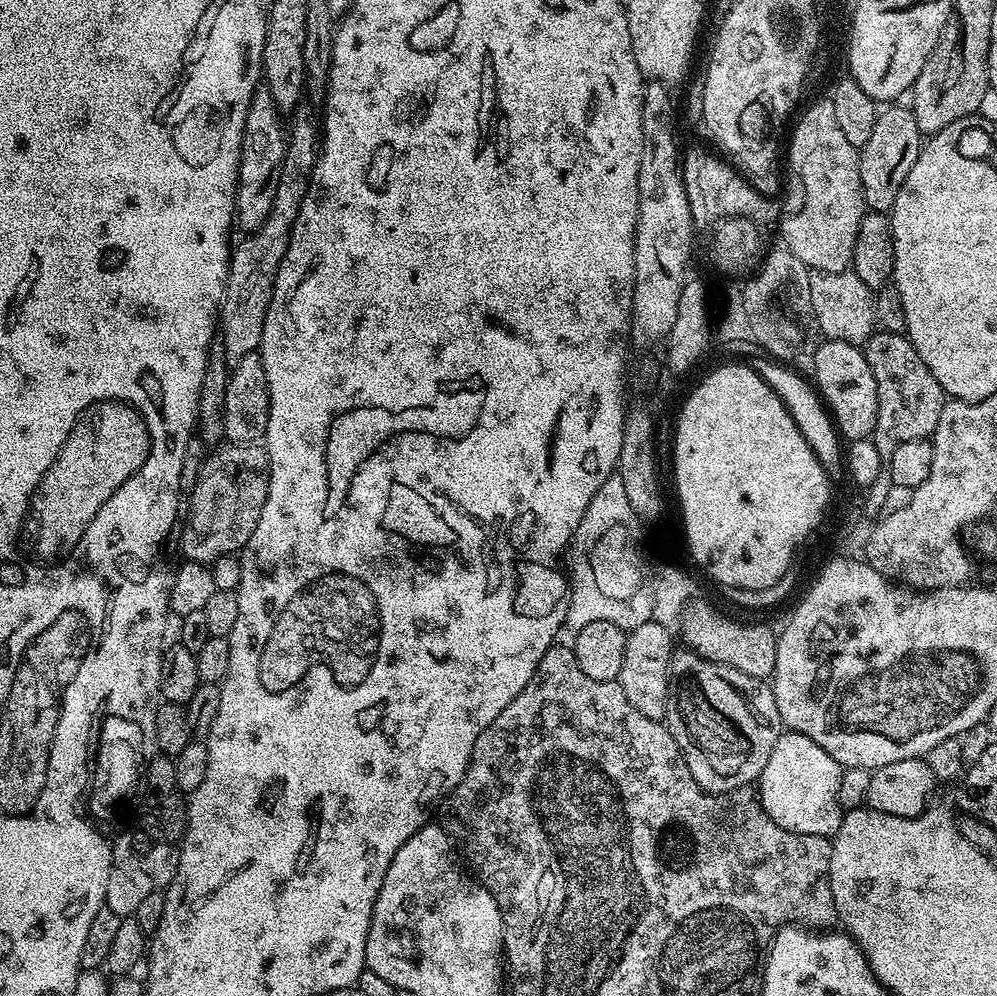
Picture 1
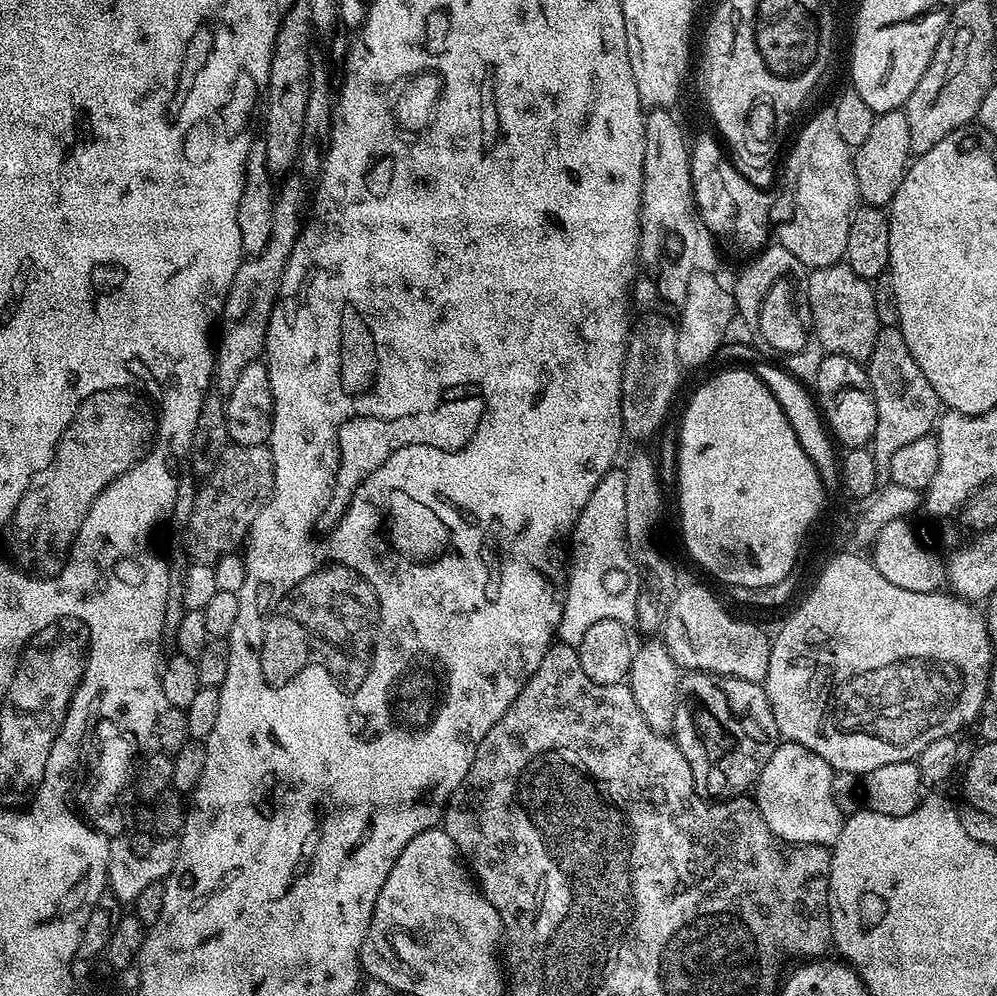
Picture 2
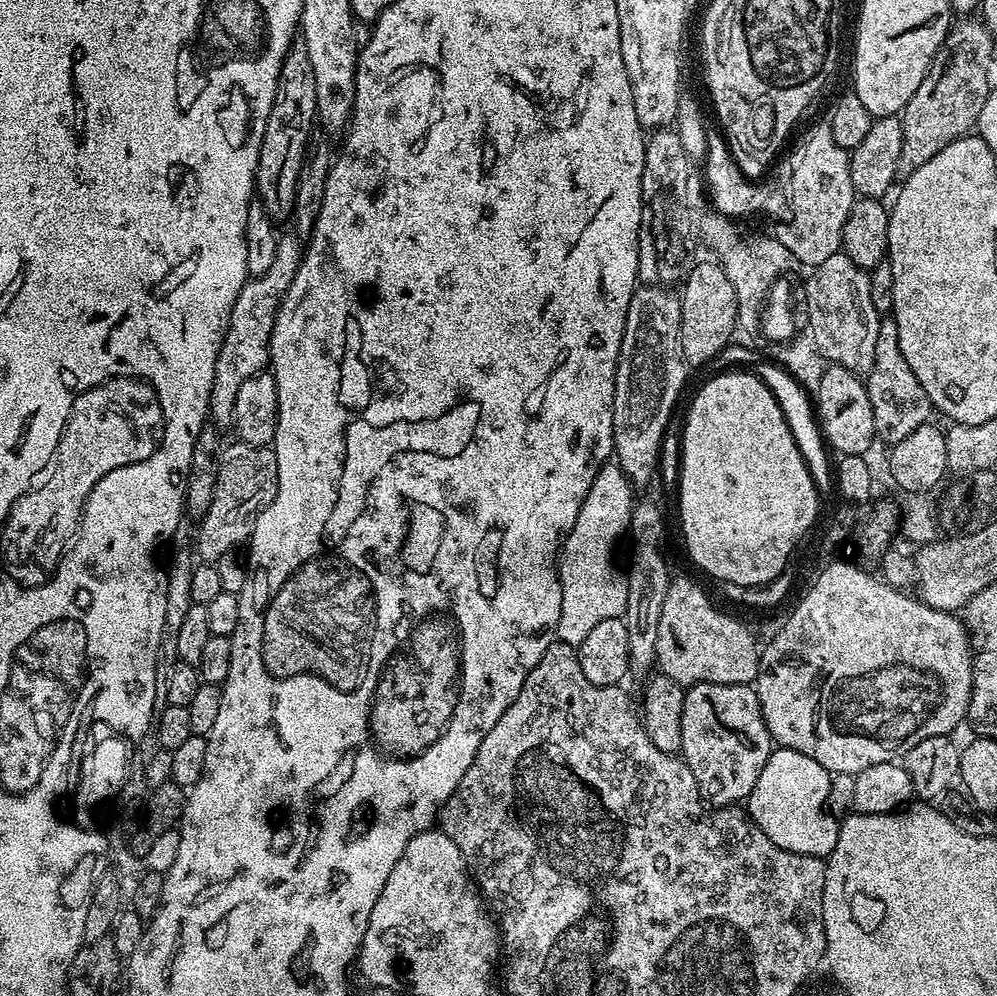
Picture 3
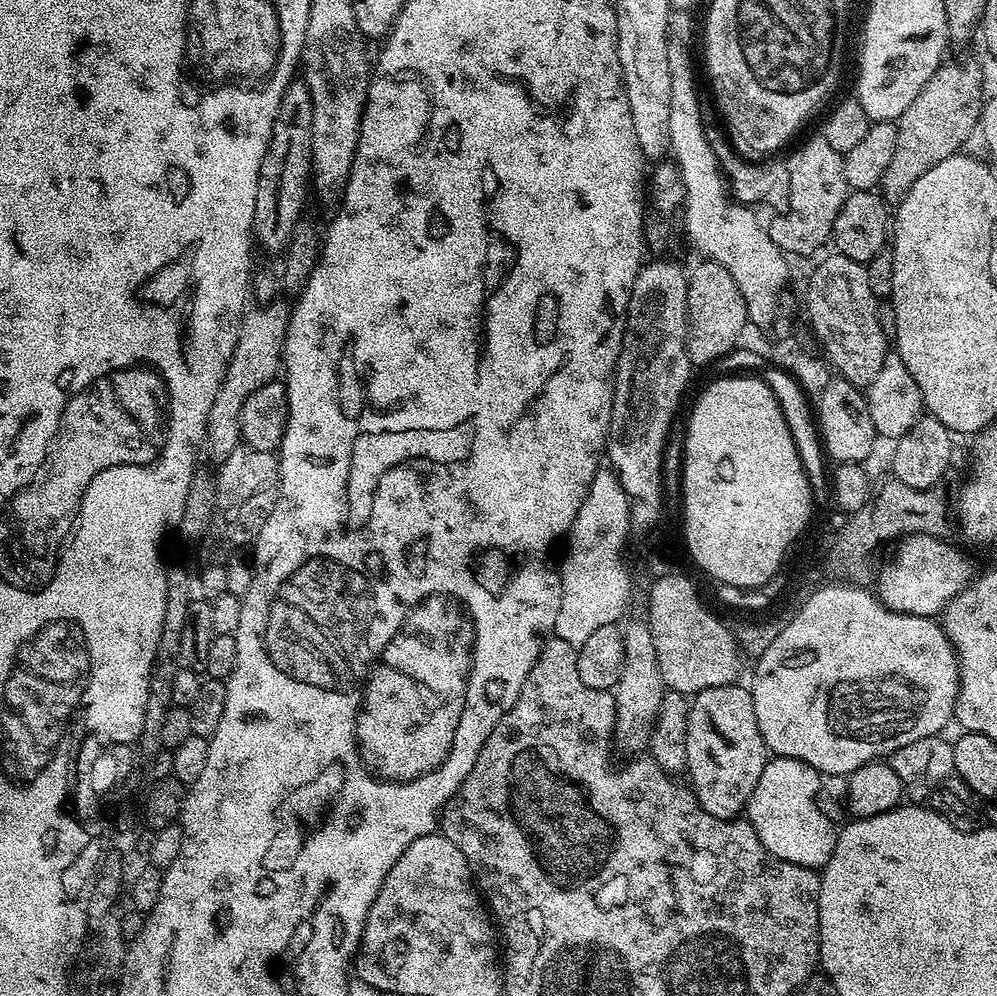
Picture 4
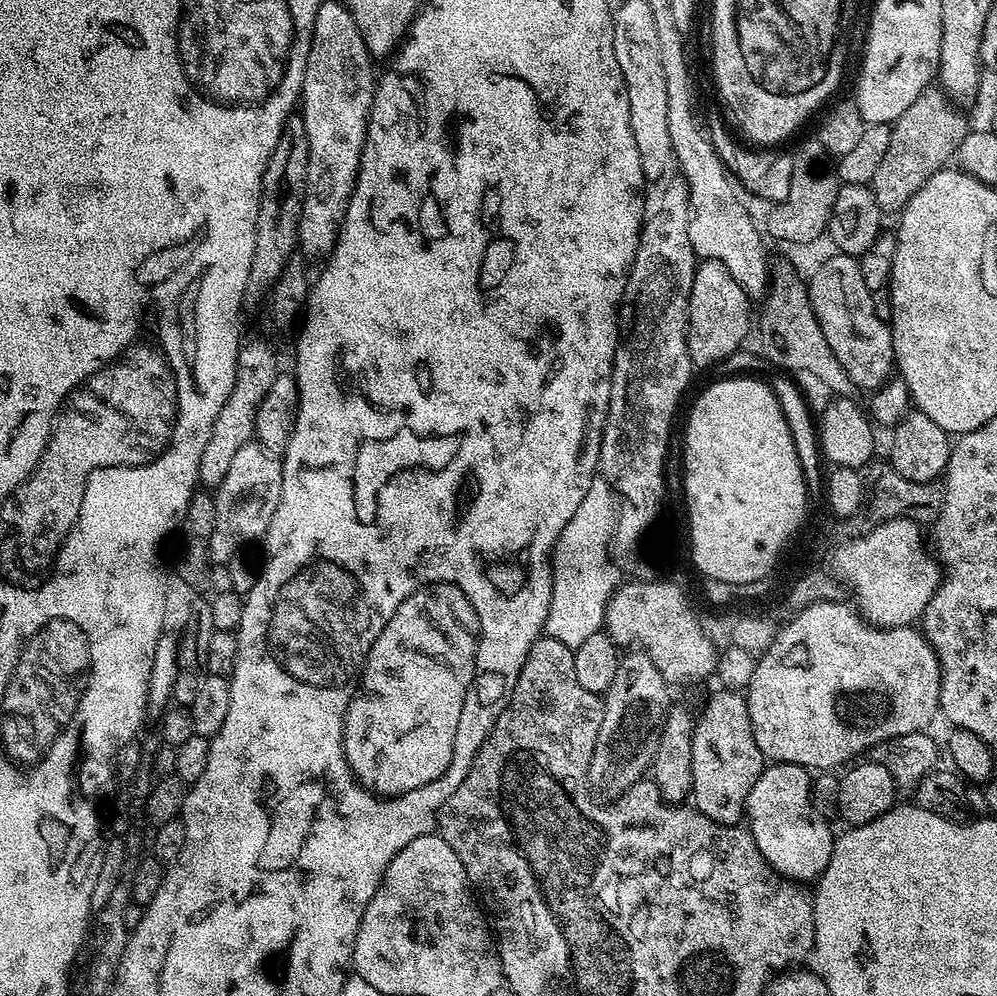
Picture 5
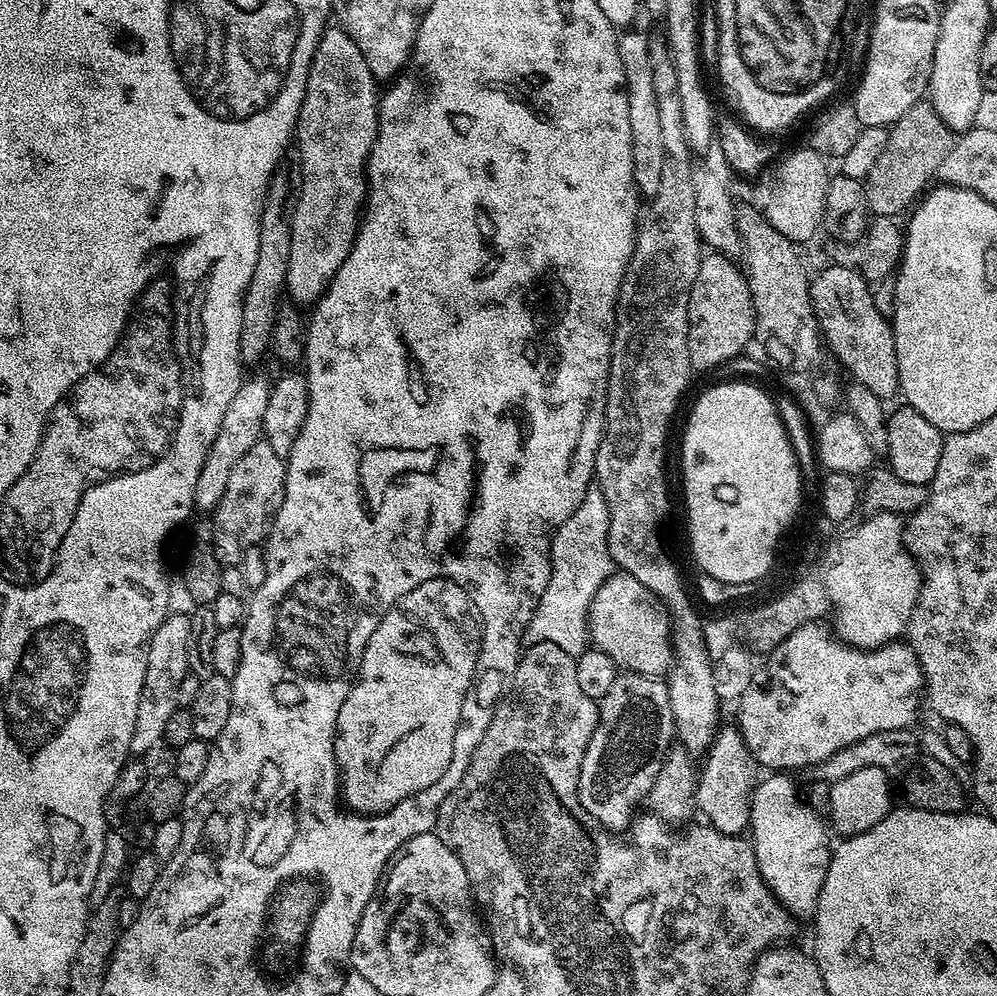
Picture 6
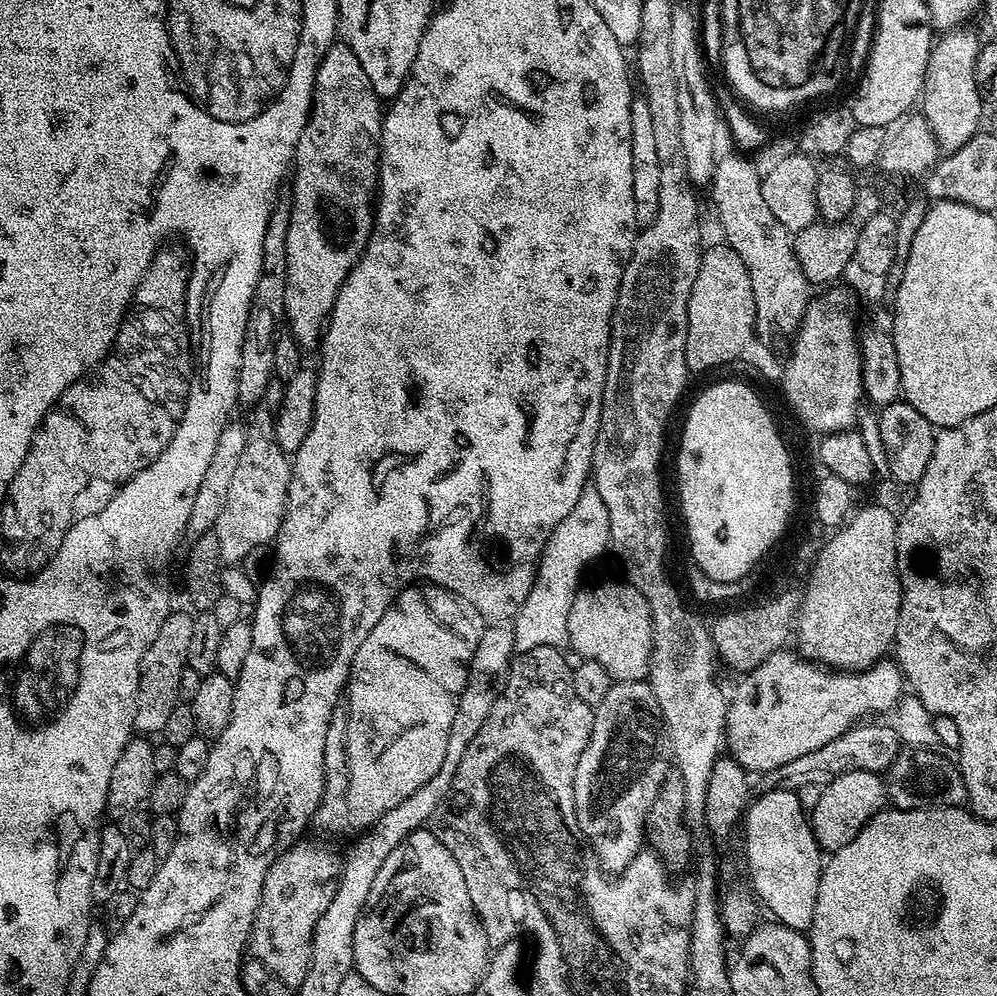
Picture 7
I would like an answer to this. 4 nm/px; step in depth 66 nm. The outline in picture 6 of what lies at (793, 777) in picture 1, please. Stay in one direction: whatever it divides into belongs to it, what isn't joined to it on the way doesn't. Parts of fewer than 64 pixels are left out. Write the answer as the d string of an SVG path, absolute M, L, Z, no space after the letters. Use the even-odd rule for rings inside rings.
M765 775L752 791L750 839L758 870L766 886L779 898L781 906L791 916L804 922L807 916L809 919L816 915L822 882L826 882L826 870L832 861L834 844L828 841L830 828L821 813L814 811L802 796L800 800L800 792L788 776L791 775Z

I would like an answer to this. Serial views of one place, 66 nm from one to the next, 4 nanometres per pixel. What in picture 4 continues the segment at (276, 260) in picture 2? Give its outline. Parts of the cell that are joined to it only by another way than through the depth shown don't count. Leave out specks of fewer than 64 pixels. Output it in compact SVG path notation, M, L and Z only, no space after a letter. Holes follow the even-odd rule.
M277 298L271 304L252 306L240 317L238 342L234 346L234 354L228 363L226 374L222 378L222 386L214 398L214 406L210 406L206 448L216 462L226 459L234 449L241 447L240 419L242 418L242 402L258 390L258 386L266 386L266 382L277 379L282 372L282 353L284 335L288 329L290 315L289 305Z

